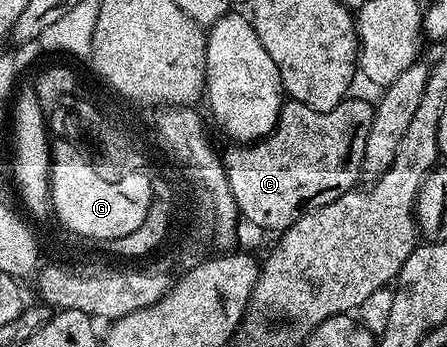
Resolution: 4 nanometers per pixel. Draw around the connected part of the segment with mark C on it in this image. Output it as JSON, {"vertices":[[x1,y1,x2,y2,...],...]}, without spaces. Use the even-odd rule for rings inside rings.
{"vertices":[[349,96,344,101,338,103,334,108,329,110,315,110,301,102,291,100,285,101,284,106,280,110,280,118,274,127,265,138,259,138,257,142,247,144,232,144,229,145,228,151,223,151,224,169,228,171,228,180,232,183,232,192,236,195,236,201,239,209,242,211,242,218,248,222,253,222,260,230,276,230,275,232,283,232,291,228,310,210,317,210,326,204,334,204,334,200,338,200,338,196,346,196,346,192,357,189,359,178,362,178,362,167,364,164,364,153,366,152,366,140,370,132,370,124,374,120,375,105,370,101,367,102,364,98,355,98]]}

